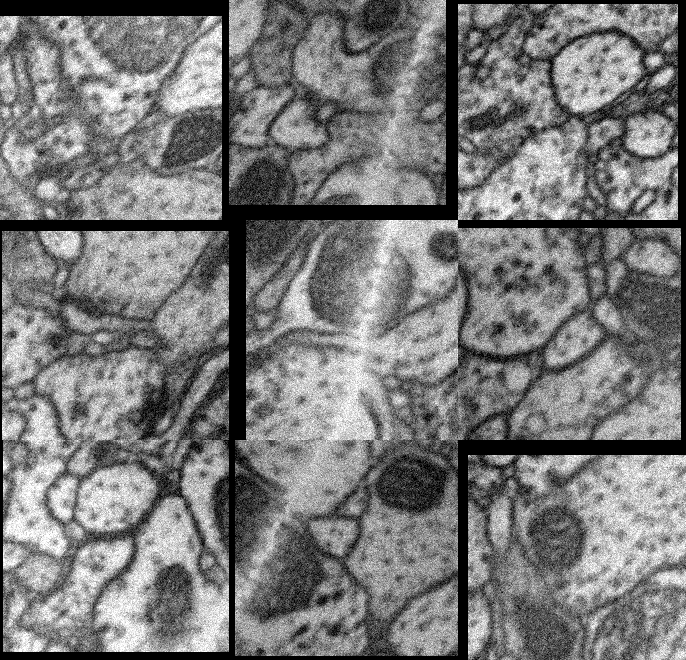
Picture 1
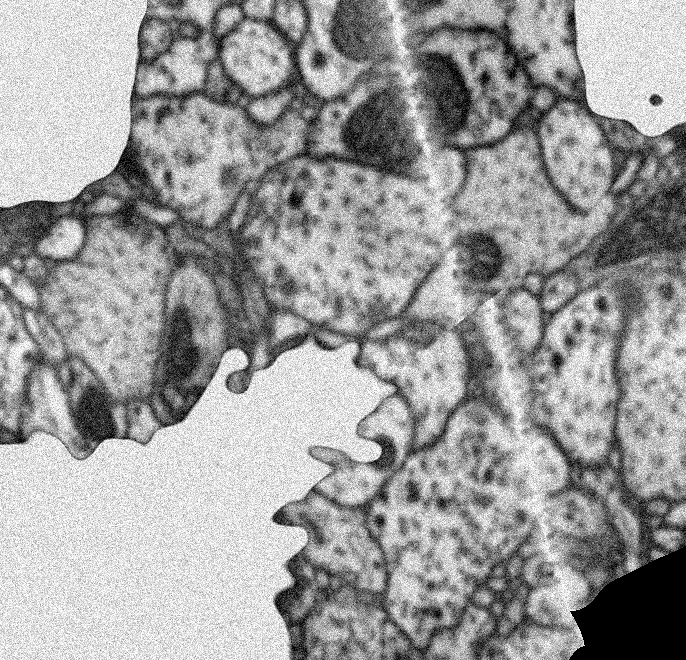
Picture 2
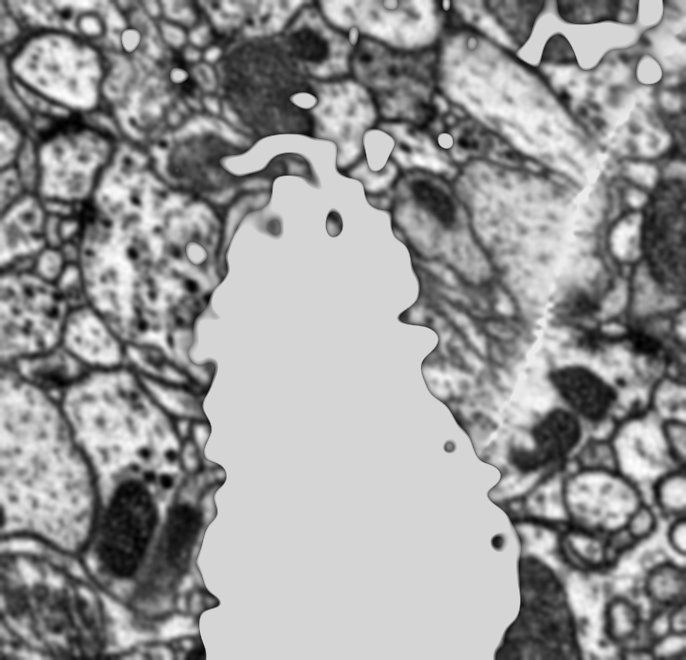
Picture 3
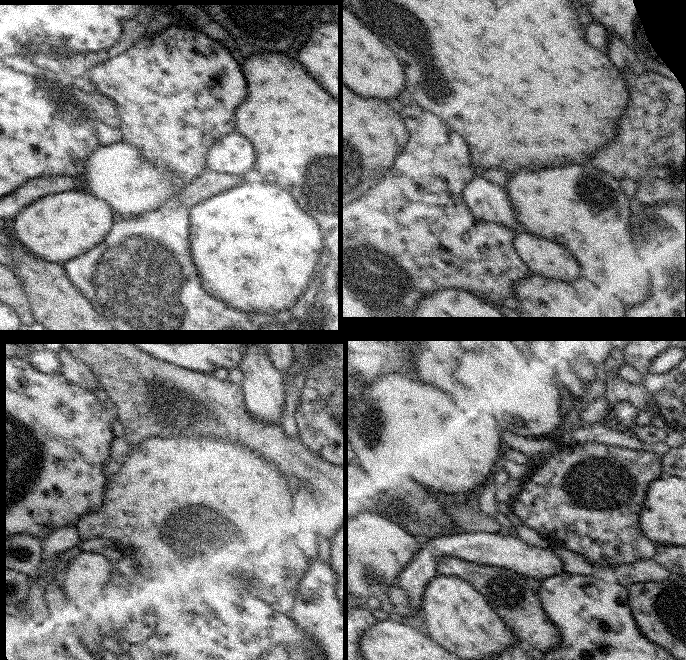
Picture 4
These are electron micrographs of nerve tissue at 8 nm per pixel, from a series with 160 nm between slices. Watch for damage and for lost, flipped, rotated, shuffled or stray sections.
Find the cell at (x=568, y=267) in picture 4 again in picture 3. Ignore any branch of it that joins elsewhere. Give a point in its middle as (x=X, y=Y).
(x=86, y=334)

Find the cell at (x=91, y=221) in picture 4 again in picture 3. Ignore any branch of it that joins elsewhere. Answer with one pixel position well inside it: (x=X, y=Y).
(x=597, y=499)

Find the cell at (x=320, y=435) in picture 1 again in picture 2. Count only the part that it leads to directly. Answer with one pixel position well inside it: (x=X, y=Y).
(x=344, y=244)

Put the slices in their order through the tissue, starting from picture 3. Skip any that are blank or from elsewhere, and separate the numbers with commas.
3, 2, 1, 4

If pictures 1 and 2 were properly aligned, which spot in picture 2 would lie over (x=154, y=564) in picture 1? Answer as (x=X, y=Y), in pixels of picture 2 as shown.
(x=336, y=33)

